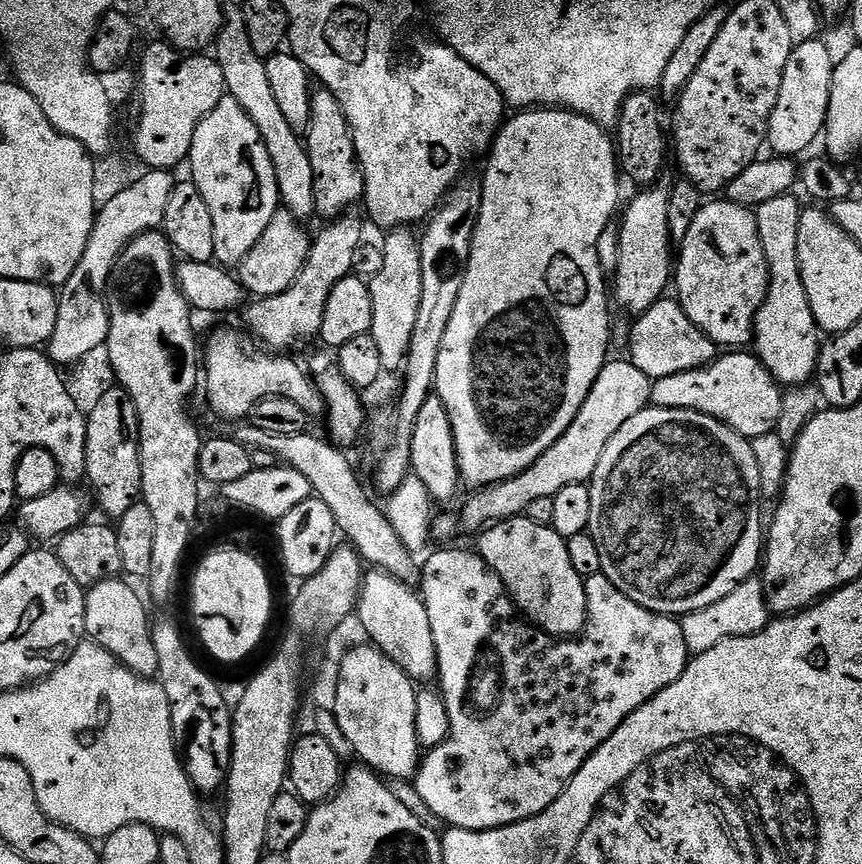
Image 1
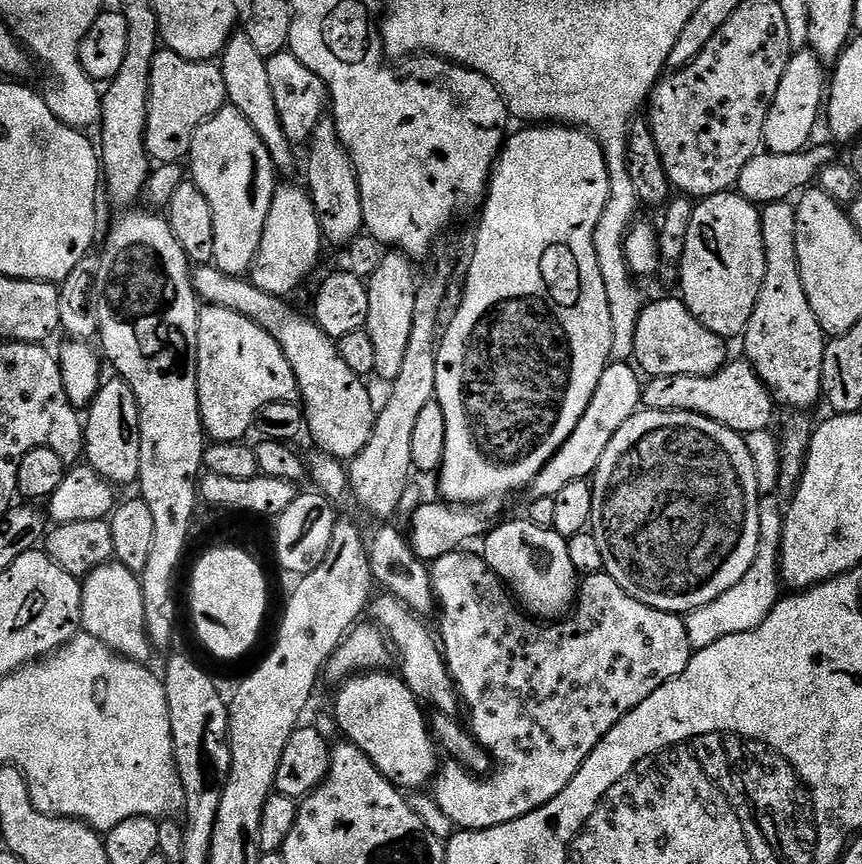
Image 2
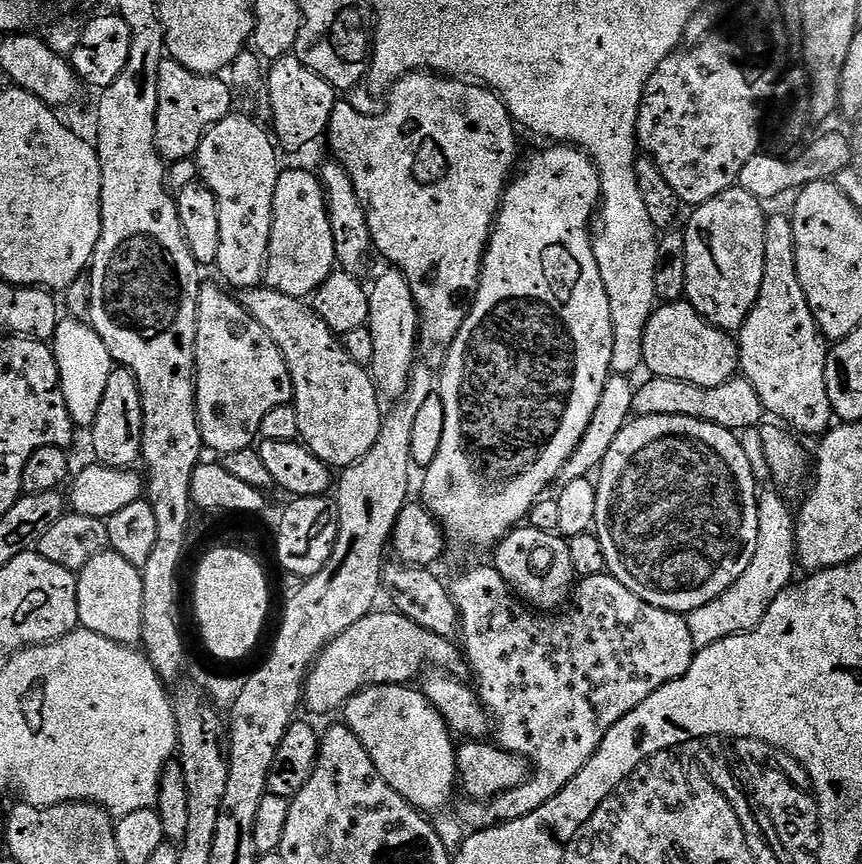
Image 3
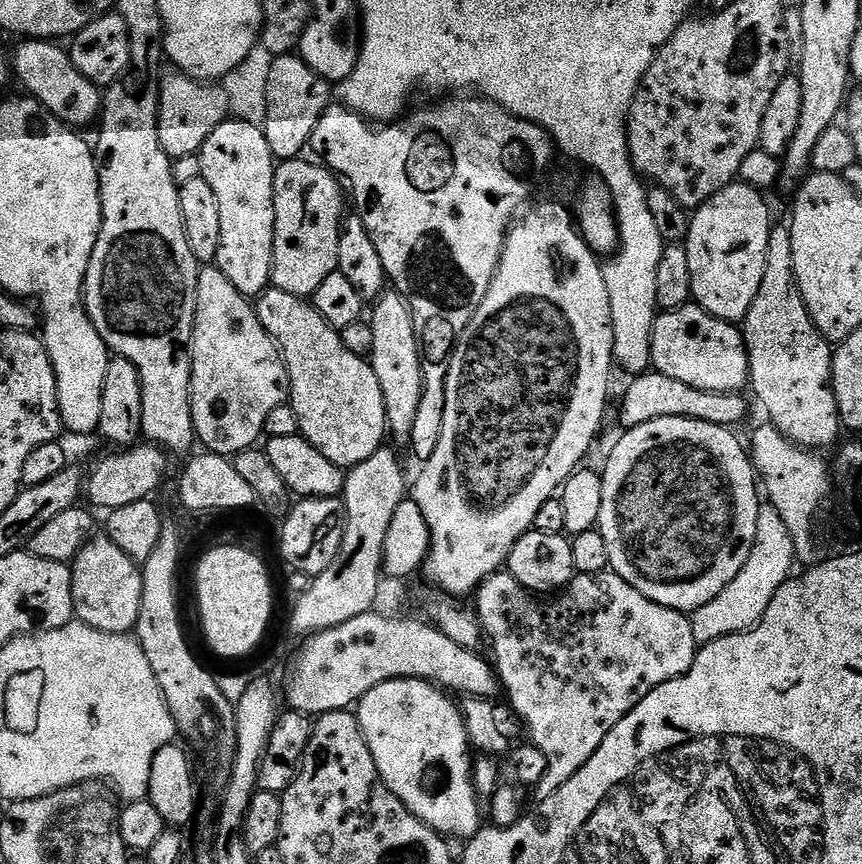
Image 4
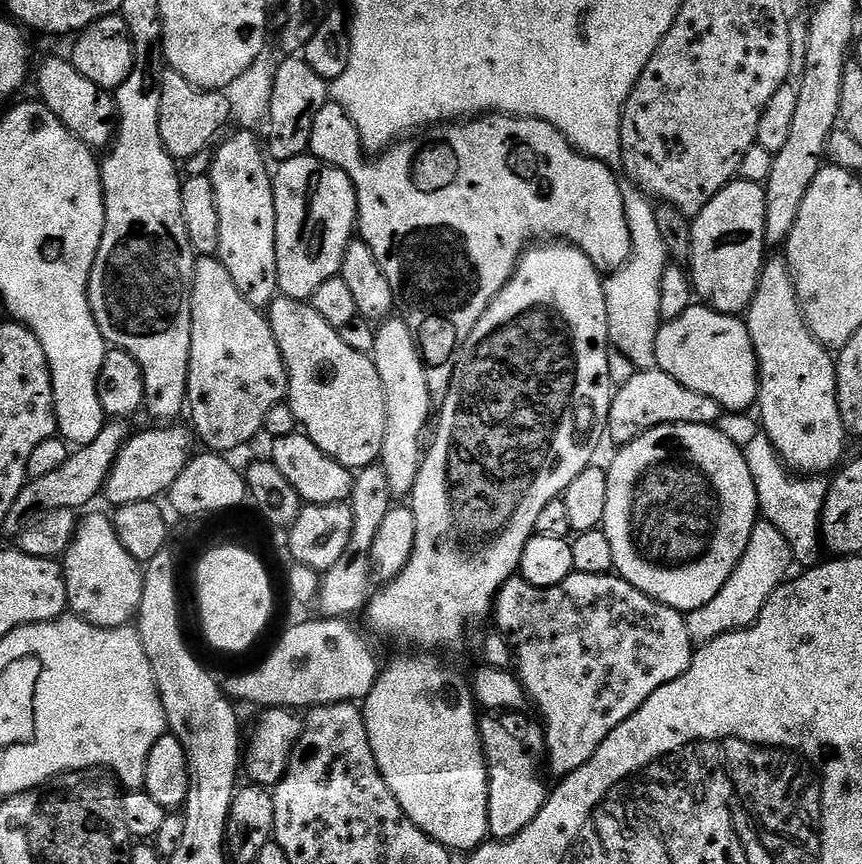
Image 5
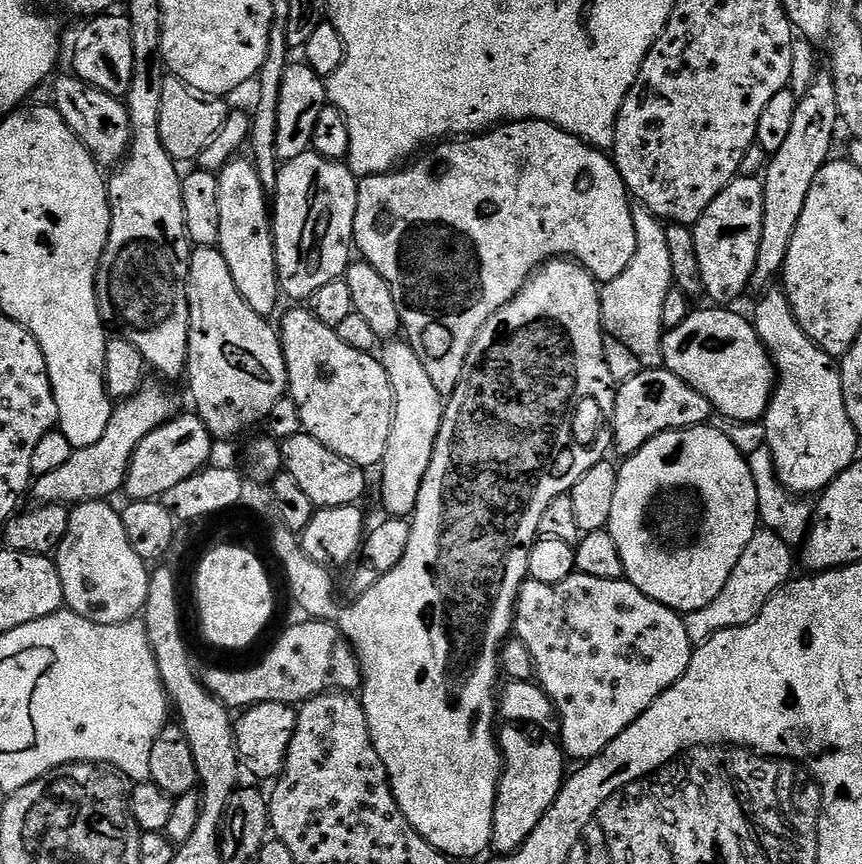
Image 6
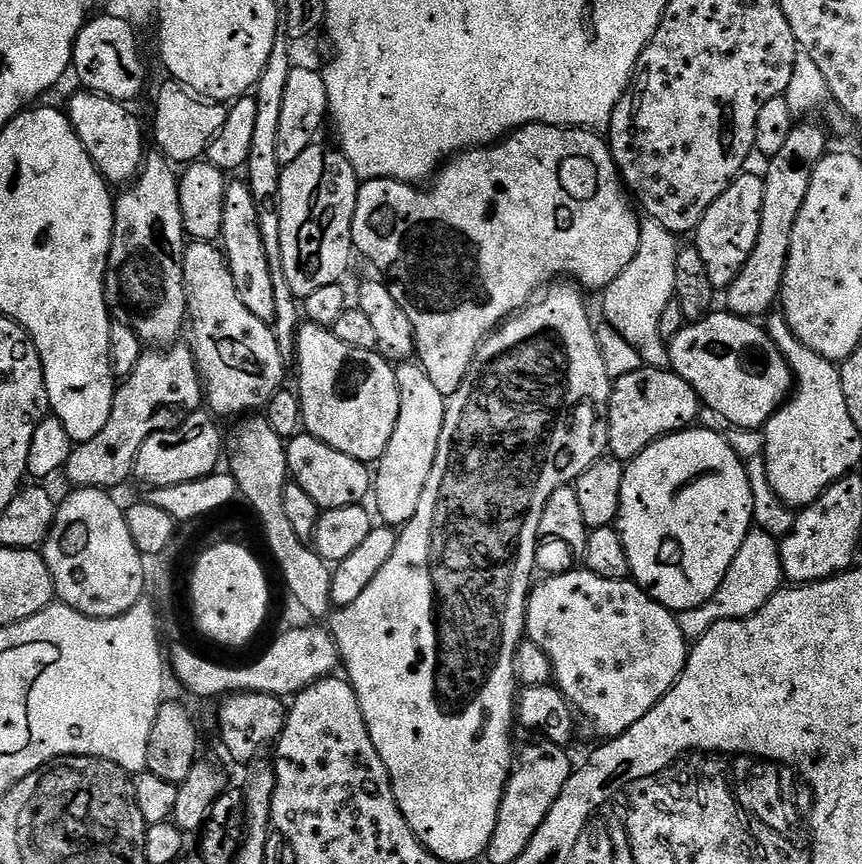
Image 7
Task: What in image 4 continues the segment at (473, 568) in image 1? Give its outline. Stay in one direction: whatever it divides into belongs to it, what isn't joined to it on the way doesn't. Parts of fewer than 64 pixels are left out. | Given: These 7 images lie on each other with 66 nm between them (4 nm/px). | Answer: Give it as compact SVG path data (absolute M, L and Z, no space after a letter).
M501 570L495 572L493 576L487 576L482 581L474 593L475 600L476 619L479 621L487 643L488 640L492 643L490 660L495 667L499 687L502 692L508 695L508 704L516 711L517 718L524 723L524 728L528 731L529 738L527 739L530 744L546 756L546 762L548 763L546 772L543 774L540 784L535 785L534 788L537 801L550 798L550 794L554 794L562 785L570 782L570 778L574 778L574 774L578 774L578 770L582 770L582 766L586 766L586 762L594 754L594 750L598 750L598 746L602 746L606 734L610 734L610 730L614 730L614 726L618 726L618 722L622 722L622 718L626 718L626 714L630 714L630 710L634 710L634 706L638 706L638 702L642 702L642 698L646 698L646 694L650 694L655 688L670 682L674 678L684 676L696 660L698 646L694 642L691 619L678 610L667 608L658 602L650 602L650 598L638 594L638 590L634 590L634 586L630 586L630 582L626 582L611 570L599 572L596 576L573 575L567 588L548 599L541 598L537 593L523 588L508 571Z

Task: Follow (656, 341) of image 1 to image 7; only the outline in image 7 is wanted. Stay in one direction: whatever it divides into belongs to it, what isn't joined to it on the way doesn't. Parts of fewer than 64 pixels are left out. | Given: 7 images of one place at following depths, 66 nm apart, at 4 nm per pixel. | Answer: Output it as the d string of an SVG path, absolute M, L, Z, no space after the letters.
M713 310L695 322L685 323L684 329L668 344L671 371L676 372L700 396L703 407L717 412L736 428L763 429L769 418L789 399L794 387L792 368L774 346L763 327L755 319L735 316L727 310Z

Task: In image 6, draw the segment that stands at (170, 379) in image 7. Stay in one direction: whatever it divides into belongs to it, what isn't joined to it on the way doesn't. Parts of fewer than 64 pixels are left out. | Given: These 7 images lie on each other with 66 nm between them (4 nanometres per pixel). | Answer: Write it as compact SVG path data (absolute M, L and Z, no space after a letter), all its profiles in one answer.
M146 382L133 396L119 401L113 407L110 422L106 422L106 431L102 433L102 438L98 438L98 442L94 442L94 446L75 449L70 462L58 466L58 470L50 474L35 477L30 496L40 504L61 503L65 506L85 504L91 500L107 501L112 498L108 496L123 489L134 450L142 442L142 438L161 428L180 411L180 400L170 389Z

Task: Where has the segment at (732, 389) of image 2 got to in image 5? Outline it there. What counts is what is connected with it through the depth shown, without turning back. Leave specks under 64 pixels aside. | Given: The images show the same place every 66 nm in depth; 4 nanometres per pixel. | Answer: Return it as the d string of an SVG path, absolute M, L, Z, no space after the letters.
M659 370L631 373L633 376L624 385L615 389L608 415L607 435L616 446L629 444L634 438L646 434L663 424L711 424L722 415L722 409L714 398L682 386L670 374Z

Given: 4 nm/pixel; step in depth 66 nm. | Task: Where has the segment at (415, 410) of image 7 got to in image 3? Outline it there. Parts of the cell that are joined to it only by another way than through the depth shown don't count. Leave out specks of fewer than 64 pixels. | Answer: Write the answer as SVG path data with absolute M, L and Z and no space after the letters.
M398 270L387 271L370 284L370 314L366 326L374 338L374 358L370 371L372 380L376 383L376 391L384 398L398 398L404 393L418 358L420 313L404 275Z

